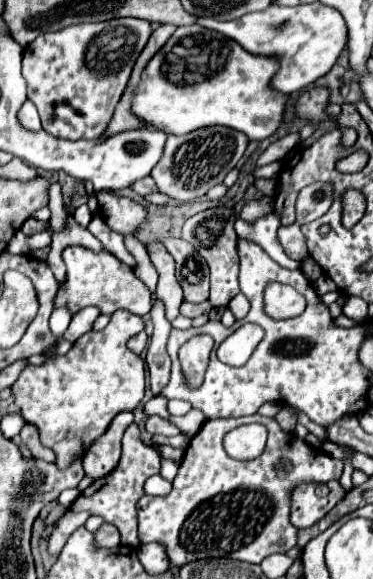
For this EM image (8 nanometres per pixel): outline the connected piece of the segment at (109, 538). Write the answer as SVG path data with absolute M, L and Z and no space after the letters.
M102 523L100 529L94 533L96 547L116 547L120 545L120 533L110 523Z

